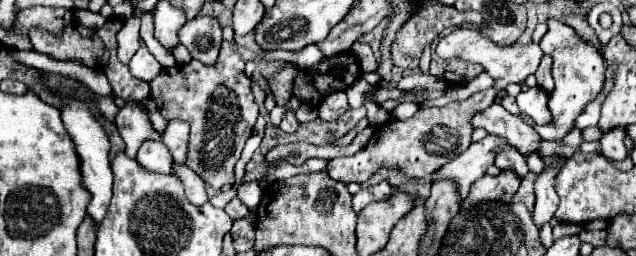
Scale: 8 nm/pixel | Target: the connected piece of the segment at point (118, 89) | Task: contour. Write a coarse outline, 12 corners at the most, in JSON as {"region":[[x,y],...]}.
{"region":[[106,21],[104,73],[116,97],[144,99],[148,83],[118,61],[116,33],[124,21]]}

